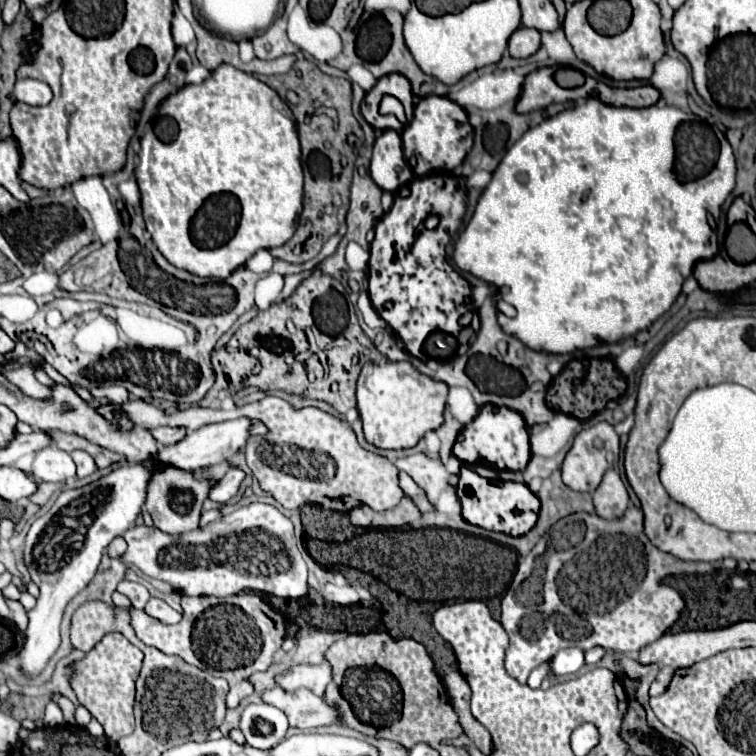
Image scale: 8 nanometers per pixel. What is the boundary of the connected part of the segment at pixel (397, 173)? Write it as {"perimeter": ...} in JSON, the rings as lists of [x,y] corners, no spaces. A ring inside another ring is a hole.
{"perimeter":[[[388,129],[376,137],[372,147],[370,175],[380,189],[391,194],[407,186],[415,177],[402,151],[400,133]]]}

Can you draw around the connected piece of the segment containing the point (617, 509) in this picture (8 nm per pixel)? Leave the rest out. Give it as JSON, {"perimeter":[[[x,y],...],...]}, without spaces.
{"perimeter":[[[614,469],[604,473],[604,479],[592,497],[594,497],[596,513],[604,519],[622,517],[622,513],[626,511],[628,501],[630,501],[628,491],[626,491],[618,471],[614,471]]]}

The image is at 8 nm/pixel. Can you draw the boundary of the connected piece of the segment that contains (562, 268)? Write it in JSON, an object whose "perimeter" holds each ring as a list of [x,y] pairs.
{"perimeter":[[[588,97],[582,105],[570,107],[570,109],[566,109],[566,111],[562,111],[562,113],[558,113],[558,115],[554,115],[554,117],[542,121],[540,125],[528,129],[528,131],[526,131],[526,133],[506,151],[504,159],[500,161],[500,165],[496,167],[496,171],[494,171],[494,175],[492,175],[492,181],[488,183],[488,187],[486,187],[484,193],[480,195],[478,205],[476,205],[476,211],[474,211],[470,223],[466,225],[466,229],[460,233],[458,243],[456,243],[456,249],[454,249],[454,261],[456,261],[456,265],[458,265],[462,271],[470,271],[472,275],[476,275],[476,277],[488,281],[490,285],[496,285],[496,287],[498,287],[496,299],[504,299],[504,301],[508,301],[512,307],[516,307],[518,315],[516,315],[514,319],[504,317],[502,313],[498,313],[498,321],[500,321],[500,325],[502,325],[502,329],[504,329],[506,333],[518,337],[518,339],[520,339],[524,345],[528,345],[530,349],[534,349],[534,351],[546,351],[546,353],[572,353],[572,351],[578,351],[578,349],[594,347],[594,345],[598,345],[598,343],[616,343],[616,341],[622,341],[622,339],[626,339],[626,337],[630,337],[630,335],[634,335],[634,333],[638,333],[638,331],[642,331],[642,329],[648,329],[662,313],[666,313],[666,311],[670,309],[670,305],[674,303],[674,299],[678,297],[678,293],[680,293],[680,289],[682,289],[682,283],[684,283],[684,279],[692,273],[694,265],[696,265],[698,261],[702,261],[702,259],[710,259],[710,257],[716,255],[718,243],[716,243],[716,235],[714,235],[712,227],[708,225],[708,217],[718,219],[720,209],[722,209],[722,203],[726,201],[726,197],[730,195],[730,191],[735,187],[736,160],[733,149],[724,135],[724,139],[720,139],[720,153],[718,159],[716,159],[716,163],[708,175],[698,177],[698,179],[688,181],[688,183],[680,183],[680,181],[678,181],[678,175],[676,175],[676,179],[672,179],[672,135],[676,133],[676,127],[685,119],[692,120],[694,119],[694,115],[685,115],[684,111],[680,111],[680,109],[676,109],[676,107],[670,107],[670,105],[666,105],[666,107],[652,105],[652,107],[646,107],[646,109],[632,109],[632,107],[612,107],[612,105],[602,103],[602,101],[596,99],[596,97]]]}

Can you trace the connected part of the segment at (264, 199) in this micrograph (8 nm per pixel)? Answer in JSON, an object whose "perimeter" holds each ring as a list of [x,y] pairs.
{"perimeter":[[[220,65],[216,71],[210,73],[208,79],[204,79],[200,85],[186,85],[184,89],[170,95],[158,109],[152,135],[146,135],[142,139],[142,149],[138,153],[138,167],[136,167],[136,181],[142,193],[142,215],[146,221],[146,229],[150,231],[152,241],[156,243],[158,251],[176,267],[210,279],[226,279],[246,263],[248,257],[252,257],[258,249],[272,249],[284,245],[296,231],[296,219],[302,213],[302,197],[304,197],[304,173],[300,163],[300,141],[296,131],[296,119],[286,105],[284,99],[278,97],[274,89],[270,89],[260,79],[232,67],[232,65]]]}

